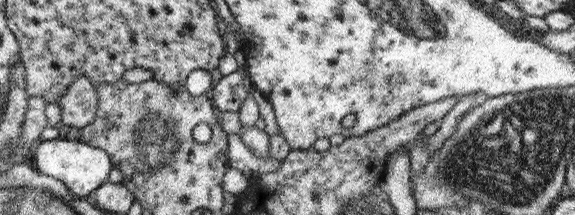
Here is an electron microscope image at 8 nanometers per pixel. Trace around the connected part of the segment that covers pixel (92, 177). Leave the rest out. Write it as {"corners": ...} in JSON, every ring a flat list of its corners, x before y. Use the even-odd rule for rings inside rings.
{"corners":[[71,138,37,142,32,147,29,163,39,173,49,175,55,180,61,180,66,188,79,198,85,197,105,182,112,168,112,162,104,150,99,147,93,148,79,140,71,140]]}

